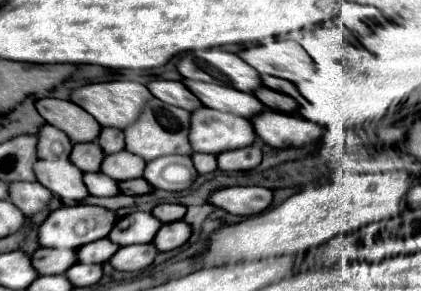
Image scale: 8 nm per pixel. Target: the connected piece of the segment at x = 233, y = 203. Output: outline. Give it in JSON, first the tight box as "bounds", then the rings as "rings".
{"bounds":[210,187,274,215],"rings":[[[226,187],[210,195],[210,203],[232,215],[260,215],[272,205],[274,193],[266,187]]]}

